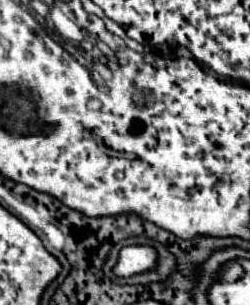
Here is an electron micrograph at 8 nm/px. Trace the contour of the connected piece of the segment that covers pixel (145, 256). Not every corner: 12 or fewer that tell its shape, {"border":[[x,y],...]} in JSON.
{"border":[[125,246],[113,268],[133,276],[155,268],[157,252],[149,246]]}

